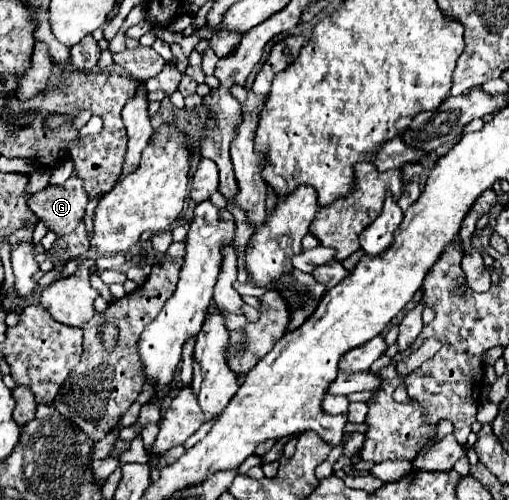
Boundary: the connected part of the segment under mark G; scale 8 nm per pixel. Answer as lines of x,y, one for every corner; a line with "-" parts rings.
72,174
62,186
46,186
44,190
36,192
30,198
30,204
28,206
46,224
48,230
52,230
56,236
62,236
62,234
72,232
80,224
80,220
86,214
88,200
90,200
90,194
84,188
84,180
78,174

